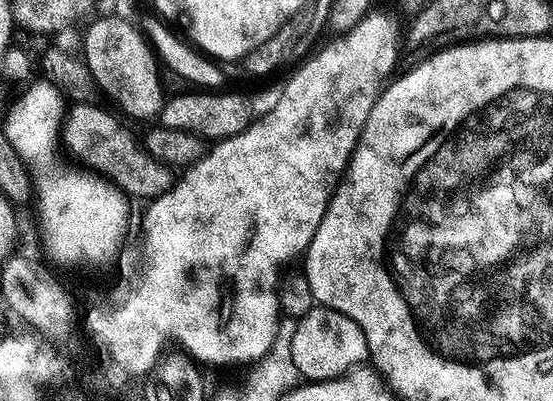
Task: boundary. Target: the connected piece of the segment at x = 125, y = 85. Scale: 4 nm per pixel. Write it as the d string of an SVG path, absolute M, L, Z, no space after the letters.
M94 18L93 21L97 27L90 22L88 25L93 31L86 26L83 33L89 37L89 58L85 63L87 66L93 63L91 71L97 71L97 76L93 78L96 86L102 92L105 90L121 106L122 116L130 115L131 118L141 121L153 119L149 111L160 116L161 110L157 108L157 87L163 83L163 79L162 76L157 75L159 60L153 48L149 46L149 40L133 23L125 20L100 23Z

